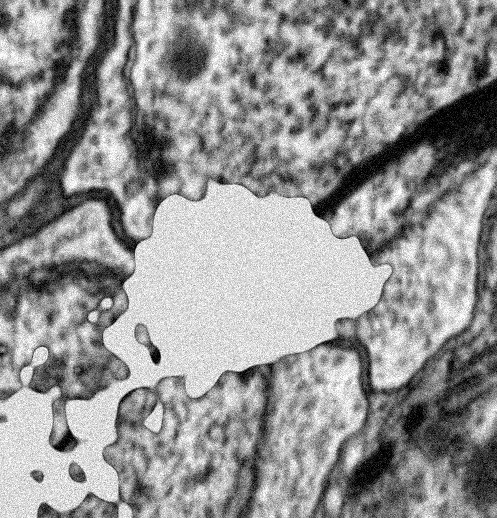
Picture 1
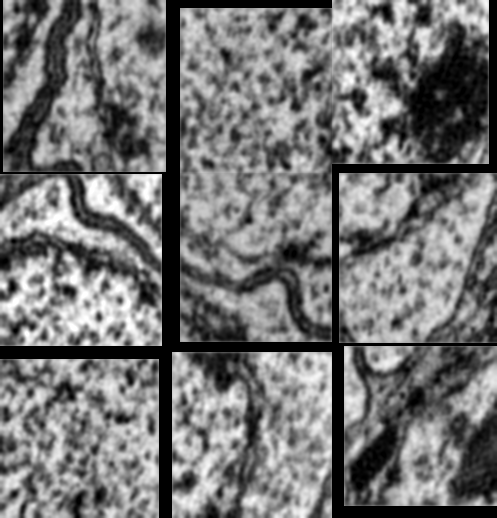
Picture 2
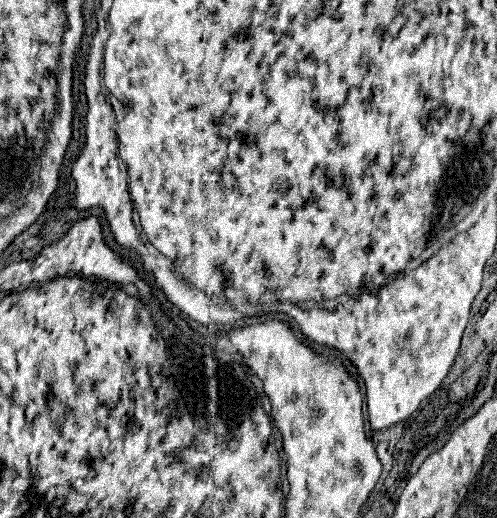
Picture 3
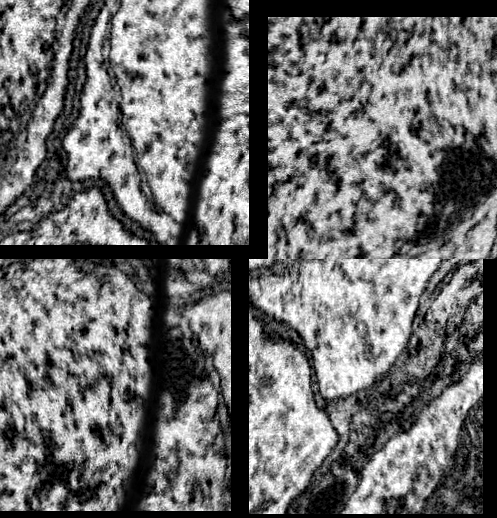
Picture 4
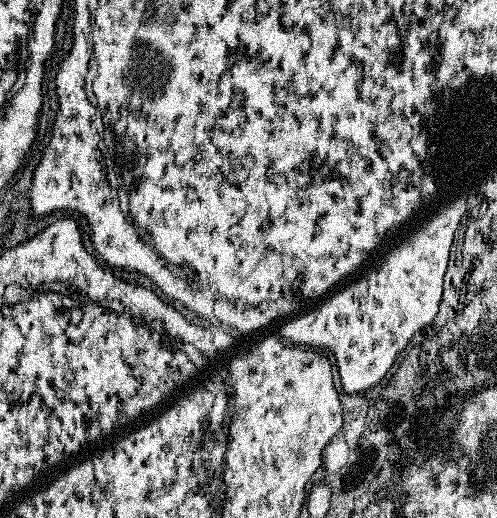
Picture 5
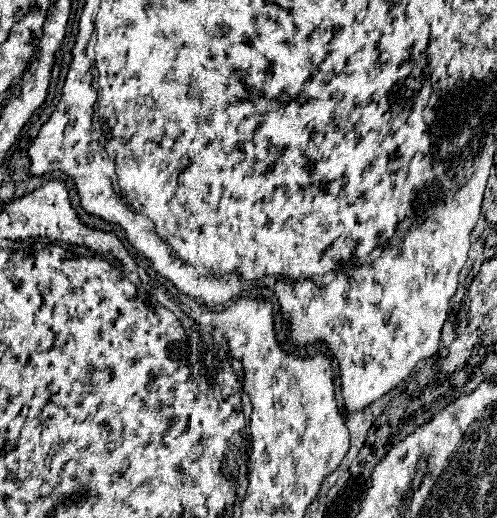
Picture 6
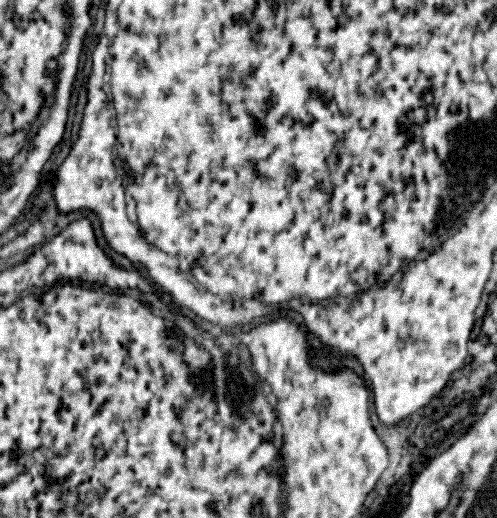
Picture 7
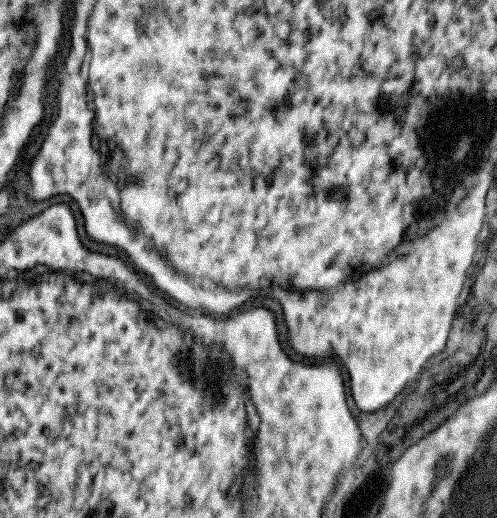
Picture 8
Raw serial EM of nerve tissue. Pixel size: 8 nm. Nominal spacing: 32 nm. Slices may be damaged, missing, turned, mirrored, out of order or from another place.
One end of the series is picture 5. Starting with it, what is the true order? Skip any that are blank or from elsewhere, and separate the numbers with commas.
5, 1, 2, 8, 6, 7, 4, 3

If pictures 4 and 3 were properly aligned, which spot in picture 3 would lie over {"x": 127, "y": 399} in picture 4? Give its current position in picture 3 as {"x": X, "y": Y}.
{"x": 124, "y": 424}

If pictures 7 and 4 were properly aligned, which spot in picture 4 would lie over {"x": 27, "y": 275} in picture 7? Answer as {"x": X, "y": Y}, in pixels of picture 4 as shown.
{"x": 31, "y": 240}

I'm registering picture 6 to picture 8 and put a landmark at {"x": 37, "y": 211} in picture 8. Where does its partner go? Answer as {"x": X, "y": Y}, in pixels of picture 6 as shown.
{"x": 31, "y": 186}

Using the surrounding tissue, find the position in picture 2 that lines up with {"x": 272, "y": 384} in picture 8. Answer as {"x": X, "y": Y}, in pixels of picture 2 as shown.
{"x": 277, "y": 364}

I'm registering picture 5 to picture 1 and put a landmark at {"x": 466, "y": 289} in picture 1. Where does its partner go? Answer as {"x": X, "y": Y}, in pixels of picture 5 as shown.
{"x": 431, "y": 286}

